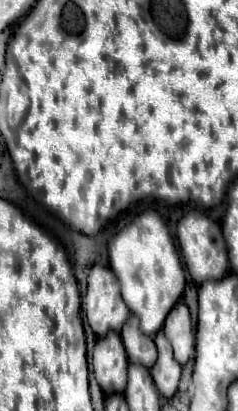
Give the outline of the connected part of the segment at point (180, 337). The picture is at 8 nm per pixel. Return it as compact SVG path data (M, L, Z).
M179 301L173 311L169 311L165 323L163 323L163 333L173 345L175 359L183 365L187 363L193 353L195 353L195 337L193 337L193 323L189 309L183 301Z

